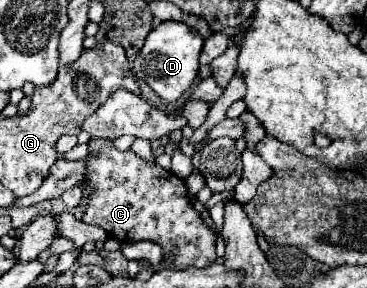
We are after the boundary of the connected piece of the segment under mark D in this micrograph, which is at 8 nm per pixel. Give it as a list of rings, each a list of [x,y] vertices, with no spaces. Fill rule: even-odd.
[[[163,21],[147,35],[143,49],[137,53],[133,63],[135,75],[141,77],[163,101],[175,103],[191,87],[191,83],[199,73],[201,47],[203,37],[197,31],[187,27],[185,23]]]

